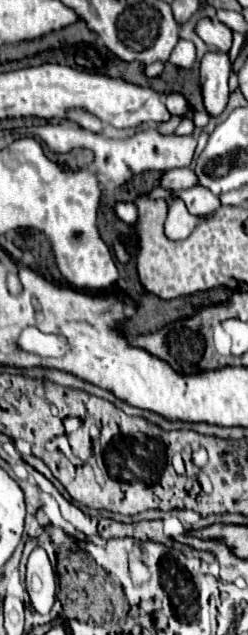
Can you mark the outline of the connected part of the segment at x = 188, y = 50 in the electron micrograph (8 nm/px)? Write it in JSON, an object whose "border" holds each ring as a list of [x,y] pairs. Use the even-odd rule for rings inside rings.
{"border":[[[180,40],[170,56],[170,62],[180,68],[192,68],[196,62],[196,48],[190,40]]]}

